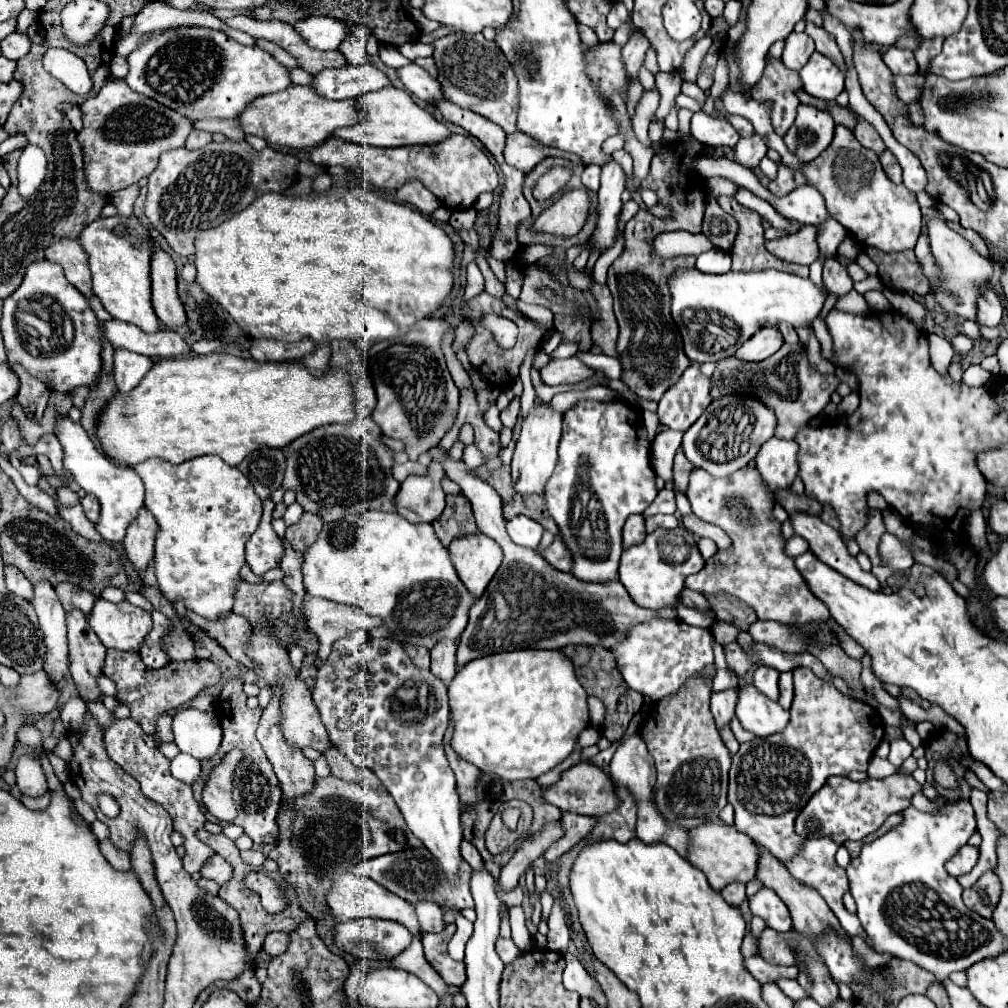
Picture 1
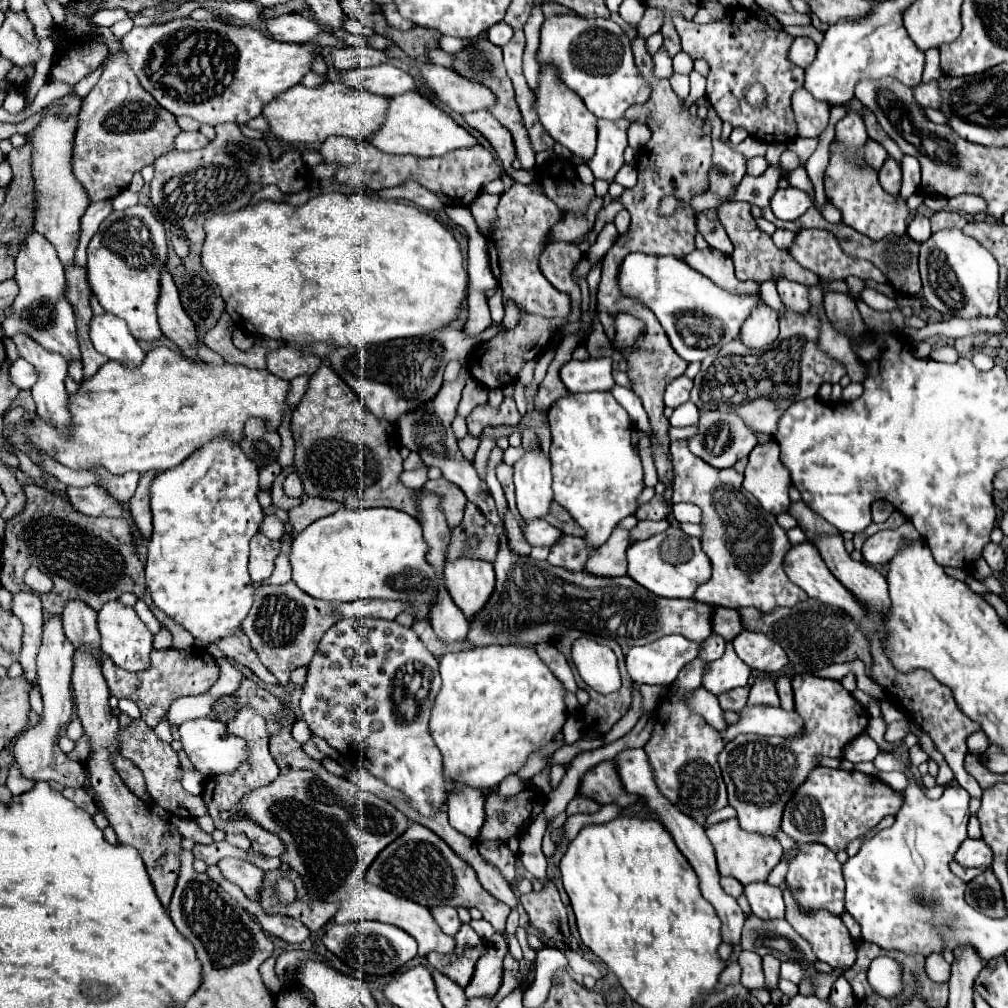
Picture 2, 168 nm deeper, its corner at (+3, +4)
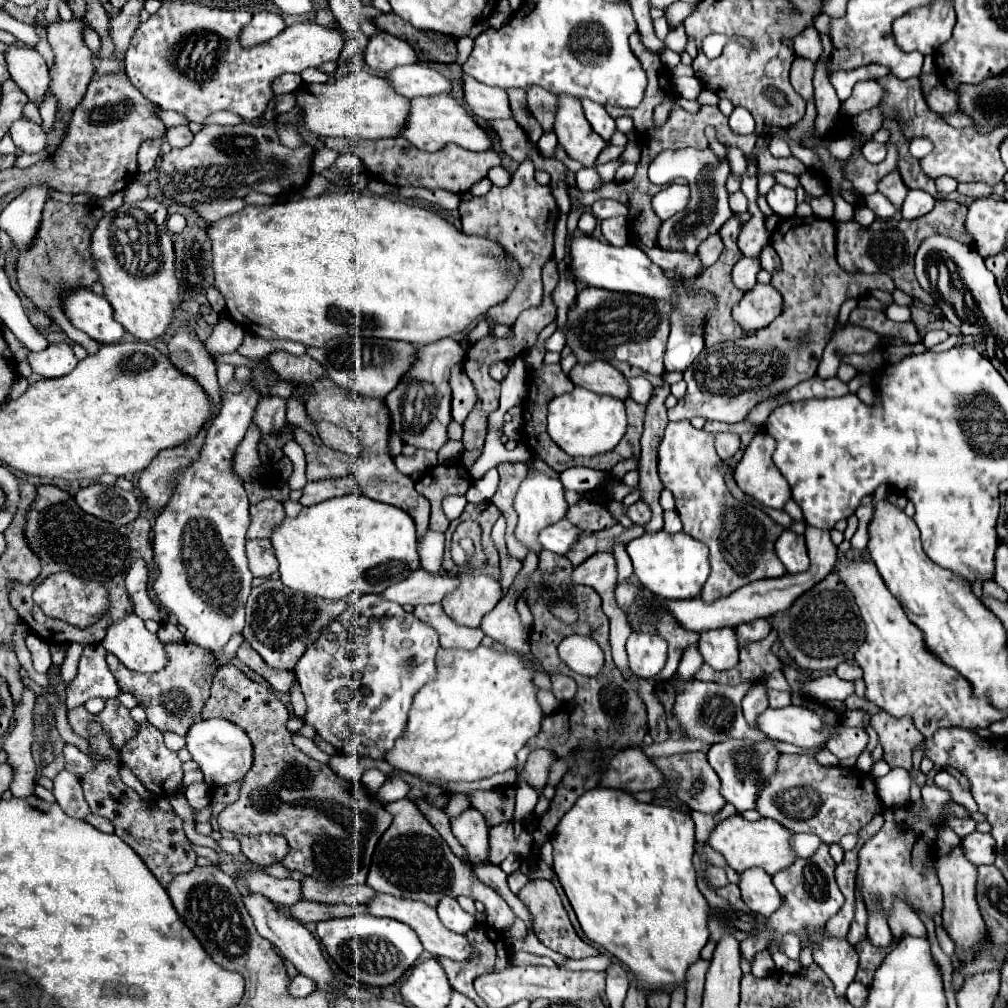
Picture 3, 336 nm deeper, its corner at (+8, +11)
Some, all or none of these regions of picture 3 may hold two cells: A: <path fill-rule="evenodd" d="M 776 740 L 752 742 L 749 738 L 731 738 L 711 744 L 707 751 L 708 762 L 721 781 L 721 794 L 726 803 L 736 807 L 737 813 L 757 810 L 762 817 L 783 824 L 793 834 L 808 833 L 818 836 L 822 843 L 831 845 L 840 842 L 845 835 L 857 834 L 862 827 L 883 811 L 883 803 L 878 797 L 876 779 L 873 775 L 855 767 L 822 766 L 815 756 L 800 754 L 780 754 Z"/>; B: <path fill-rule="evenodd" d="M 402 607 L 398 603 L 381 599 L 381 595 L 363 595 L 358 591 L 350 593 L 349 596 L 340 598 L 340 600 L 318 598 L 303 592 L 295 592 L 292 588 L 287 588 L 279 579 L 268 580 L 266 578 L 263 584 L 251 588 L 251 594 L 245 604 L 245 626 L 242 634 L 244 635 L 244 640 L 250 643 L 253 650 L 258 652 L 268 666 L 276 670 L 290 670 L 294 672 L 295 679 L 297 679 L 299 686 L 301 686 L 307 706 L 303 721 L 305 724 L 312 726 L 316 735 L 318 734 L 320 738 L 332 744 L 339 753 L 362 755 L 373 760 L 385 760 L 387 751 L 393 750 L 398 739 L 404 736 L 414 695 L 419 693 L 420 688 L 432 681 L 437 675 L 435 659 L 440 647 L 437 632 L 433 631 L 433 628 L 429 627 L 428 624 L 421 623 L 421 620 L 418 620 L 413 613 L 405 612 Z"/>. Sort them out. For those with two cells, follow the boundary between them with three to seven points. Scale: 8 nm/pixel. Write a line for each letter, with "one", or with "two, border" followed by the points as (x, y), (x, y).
A: two, border (781, 754), (775, 771), (759, 789), (755, 809)
B: two, border (363, 595), (342, 611), (319, 634), (301, 654), (293, 670)

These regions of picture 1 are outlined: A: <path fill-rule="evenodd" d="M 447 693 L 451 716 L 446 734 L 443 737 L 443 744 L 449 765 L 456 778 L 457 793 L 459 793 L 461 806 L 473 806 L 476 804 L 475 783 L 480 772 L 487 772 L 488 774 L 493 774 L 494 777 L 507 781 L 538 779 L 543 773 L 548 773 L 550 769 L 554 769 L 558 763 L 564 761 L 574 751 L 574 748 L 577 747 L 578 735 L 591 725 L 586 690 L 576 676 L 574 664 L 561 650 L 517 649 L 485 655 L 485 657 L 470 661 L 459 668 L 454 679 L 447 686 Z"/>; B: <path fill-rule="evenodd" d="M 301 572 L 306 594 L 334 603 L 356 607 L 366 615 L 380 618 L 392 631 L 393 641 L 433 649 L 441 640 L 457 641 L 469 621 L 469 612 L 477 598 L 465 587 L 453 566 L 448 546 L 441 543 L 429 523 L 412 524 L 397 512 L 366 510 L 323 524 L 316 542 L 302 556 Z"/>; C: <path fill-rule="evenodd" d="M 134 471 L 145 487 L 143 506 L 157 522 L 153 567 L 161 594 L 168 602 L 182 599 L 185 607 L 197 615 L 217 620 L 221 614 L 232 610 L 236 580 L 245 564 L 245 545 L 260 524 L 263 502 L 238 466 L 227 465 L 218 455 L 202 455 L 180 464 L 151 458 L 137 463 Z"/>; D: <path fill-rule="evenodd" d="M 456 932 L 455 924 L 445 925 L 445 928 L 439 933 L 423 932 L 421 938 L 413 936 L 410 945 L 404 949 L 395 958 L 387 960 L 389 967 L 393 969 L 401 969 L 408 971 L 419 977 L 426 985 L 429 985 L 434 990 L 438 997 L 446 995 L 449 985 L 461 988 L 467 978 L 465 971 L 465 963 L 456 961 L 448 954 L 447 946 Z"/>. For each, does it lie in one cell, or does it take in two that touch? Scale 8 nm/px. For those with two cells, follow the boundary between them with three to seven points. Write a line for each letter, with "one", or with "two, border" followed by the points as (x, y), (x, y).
A: two, border (450, 716), (452, 719), (451, 748), (462, 759), (468, 760), (481, 771)
B: one
C: one
D: two, border (421, 938), (420, 942), (425, 960), (448, 985)

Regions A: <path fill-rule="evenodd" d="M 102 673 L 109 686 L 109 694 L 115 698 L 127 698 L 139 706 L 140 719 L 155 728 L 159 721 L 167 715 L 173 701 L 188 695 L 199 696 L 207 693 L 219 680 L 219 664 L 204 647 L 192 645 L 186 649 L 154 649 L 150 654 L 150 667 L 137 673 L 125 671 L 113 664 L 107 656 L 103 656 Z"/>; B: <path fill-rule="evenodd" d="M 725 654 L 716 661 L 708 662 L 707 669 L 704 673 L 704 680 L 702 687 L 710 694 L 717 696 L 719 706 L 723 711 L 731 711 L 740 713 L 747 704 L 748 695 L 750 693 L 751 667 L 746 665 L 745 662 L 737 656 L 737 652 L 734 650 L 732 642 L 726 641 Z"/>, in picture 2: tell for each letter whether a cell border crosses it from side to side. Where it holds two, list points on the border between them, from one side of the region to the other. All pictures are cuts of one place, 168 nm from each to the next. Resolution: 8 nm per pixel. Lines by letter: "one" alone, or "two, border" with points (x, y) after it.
A: one
B: two, border (749, 683), (721, 692), (717, 696)

